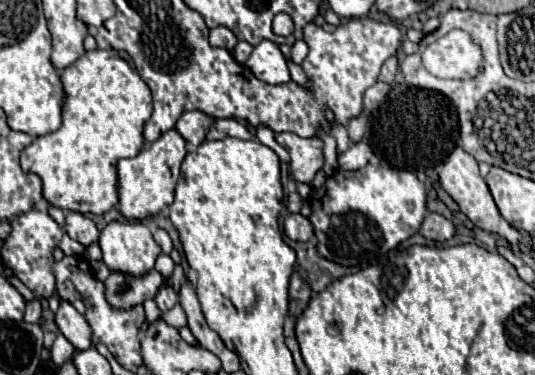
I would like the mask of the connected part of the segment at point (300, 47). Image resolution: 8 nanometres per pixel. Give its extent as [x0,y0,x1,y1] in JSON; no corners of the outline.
[291,40,307,64]

